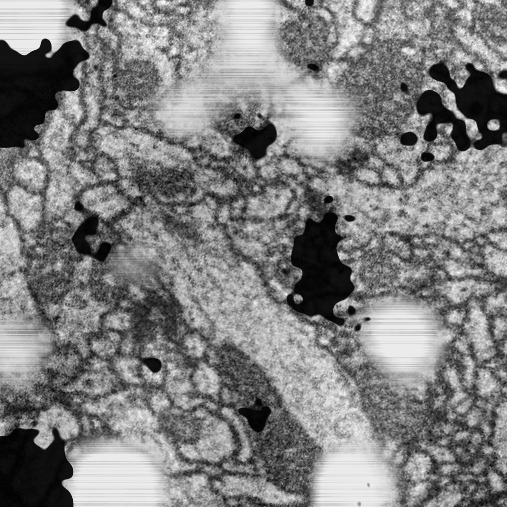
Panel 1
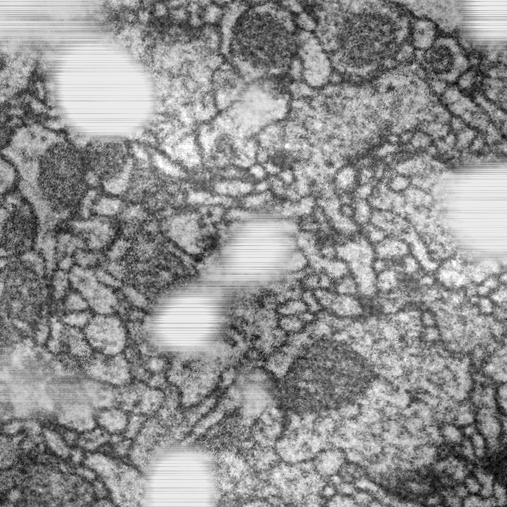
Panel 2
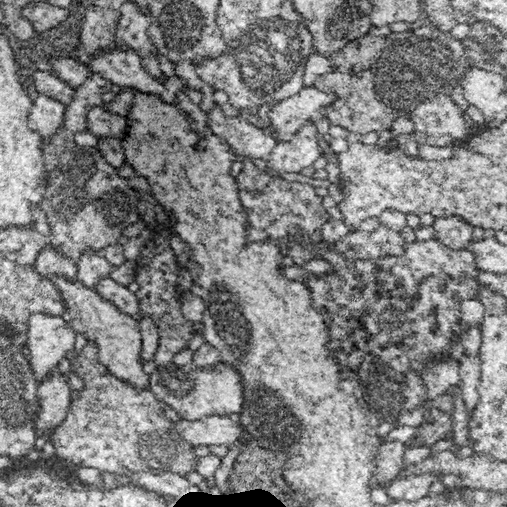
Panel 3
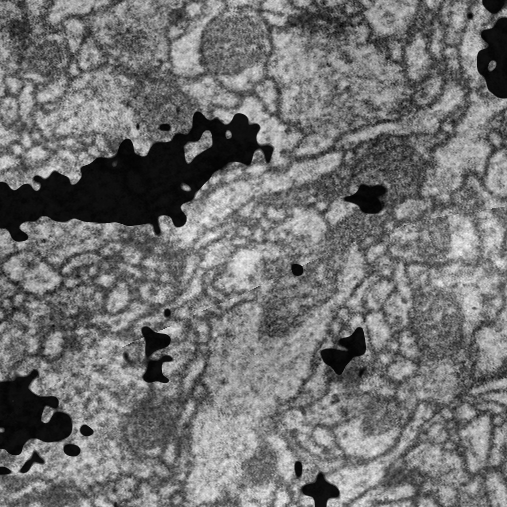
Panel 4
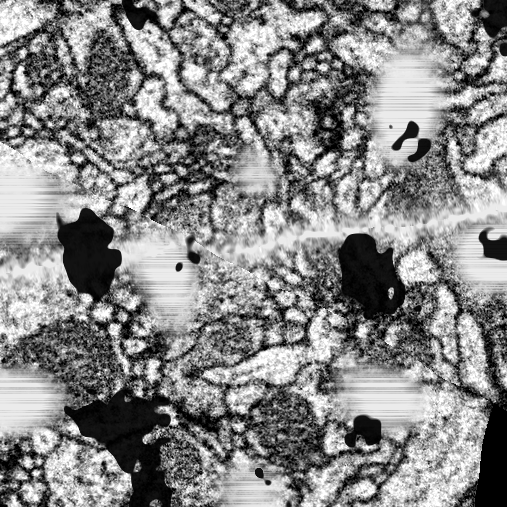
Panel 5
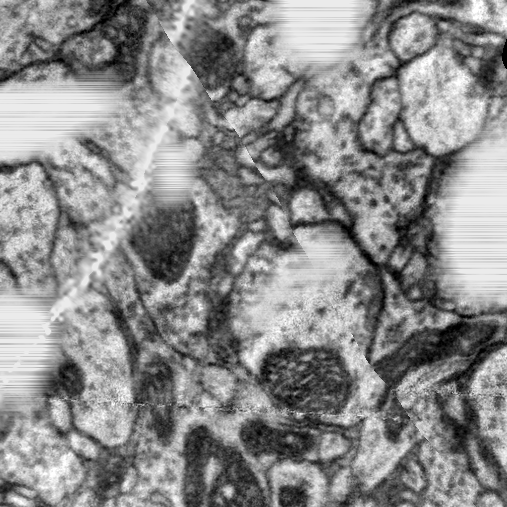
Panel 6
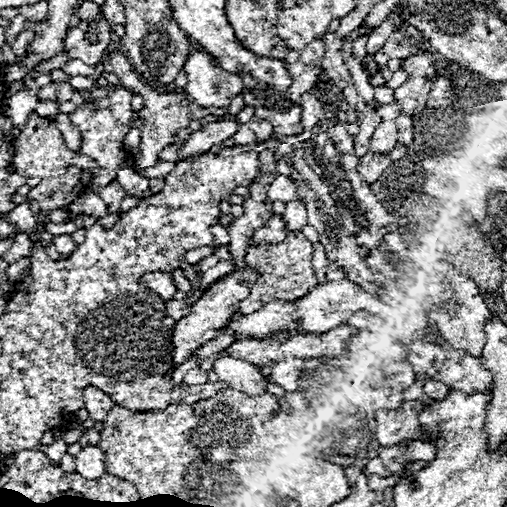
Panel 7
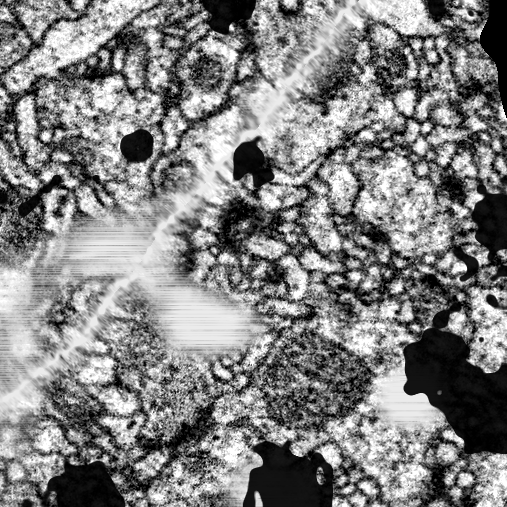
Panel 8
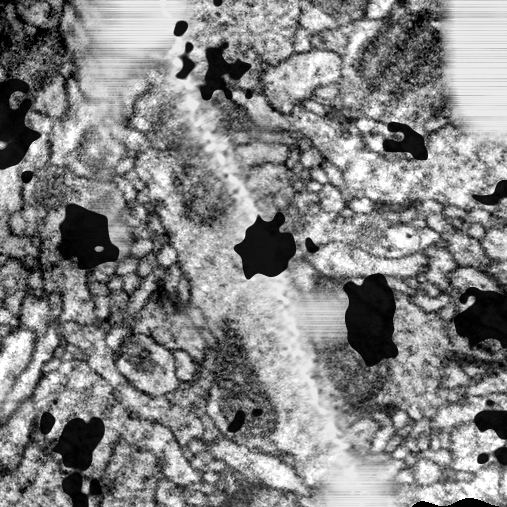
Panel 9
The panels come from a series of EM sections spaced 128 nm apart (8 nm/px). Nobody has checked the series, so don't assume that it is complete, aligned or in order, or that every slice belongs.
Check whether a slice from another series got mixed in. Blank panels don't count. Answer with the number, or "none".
6

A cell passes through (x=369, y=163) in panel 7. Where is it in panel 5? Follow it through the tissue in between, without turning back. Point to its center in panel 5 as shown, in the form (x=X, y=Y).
(x=368, y=191)

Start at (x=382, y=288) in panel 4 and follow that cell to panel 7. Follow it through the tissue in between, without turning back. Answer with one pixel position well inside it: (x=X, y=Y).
(x=325, y=306)

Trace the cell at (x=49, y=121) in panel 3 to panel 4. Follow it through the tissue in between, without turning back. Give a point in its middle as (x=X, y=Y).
(x=492, y=229)

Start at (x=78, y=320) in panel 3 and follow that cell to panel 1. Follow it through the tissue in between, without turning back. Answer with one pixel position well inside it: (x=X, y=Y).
(x=127, y=412)

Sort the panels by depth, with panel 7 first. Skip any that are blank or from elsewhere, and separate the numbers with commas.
7, 5, 8, 2, 4, 9, 1, 3

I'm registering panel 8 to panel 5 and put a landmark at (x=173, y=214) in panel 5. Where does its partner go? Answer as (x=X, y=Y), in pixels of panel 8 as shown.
(x=251, y=210)

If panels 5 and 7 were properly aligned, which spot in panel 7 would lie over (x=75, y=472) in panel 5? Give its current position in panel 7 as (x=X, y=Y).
(x=134, y=444)

